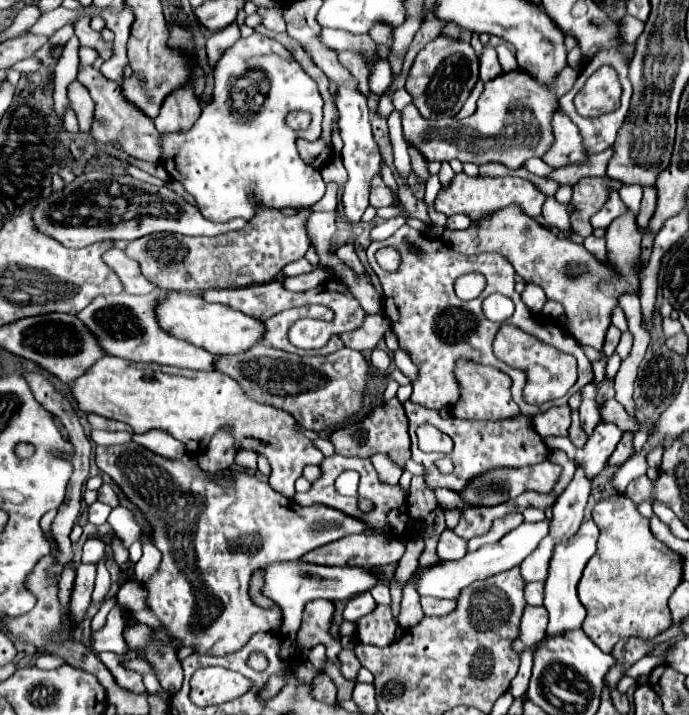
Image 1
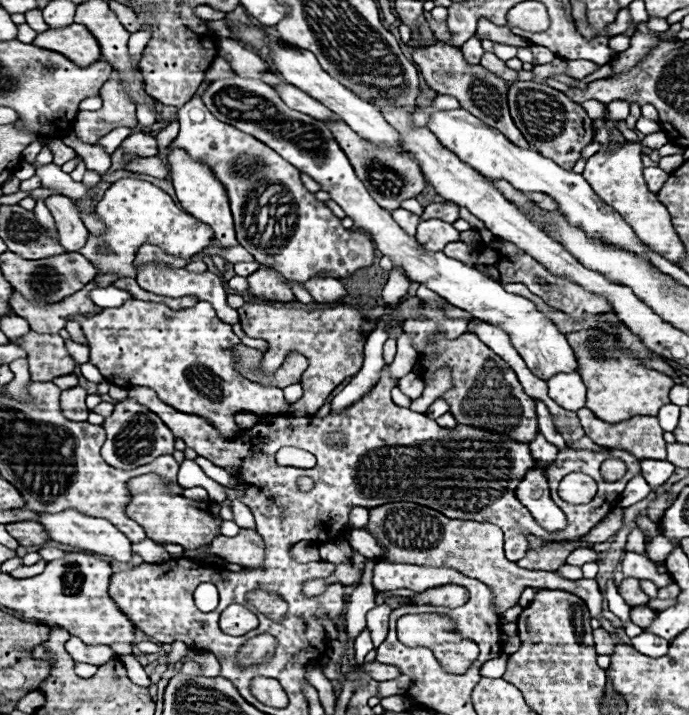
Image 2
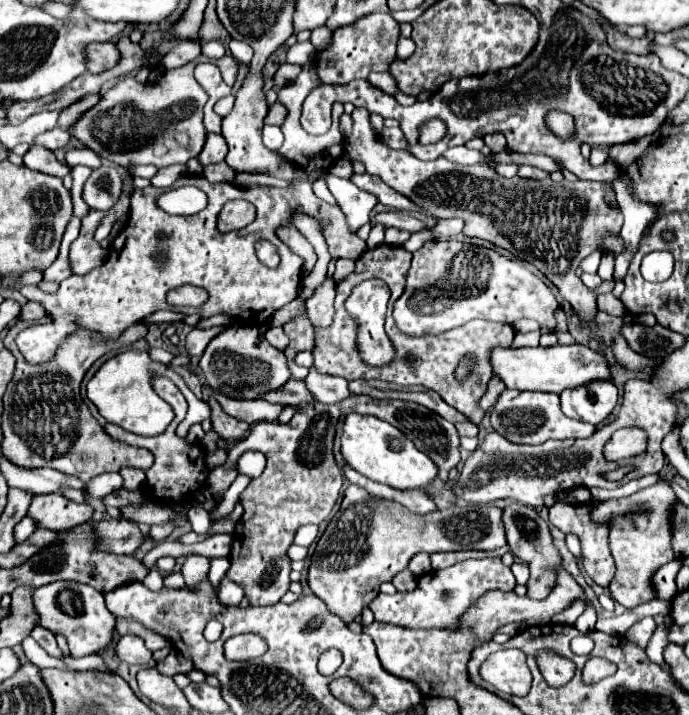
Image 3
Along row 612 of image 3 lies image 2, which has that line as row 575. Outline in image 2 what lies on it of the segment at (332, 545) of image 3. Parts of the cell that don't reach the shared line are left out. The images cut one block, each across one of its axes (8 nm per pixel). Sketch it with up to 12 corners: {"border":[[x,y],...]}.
{"border":[[336,564],[330,582],[354,586],[360,582],[360,570],[348,564]]}

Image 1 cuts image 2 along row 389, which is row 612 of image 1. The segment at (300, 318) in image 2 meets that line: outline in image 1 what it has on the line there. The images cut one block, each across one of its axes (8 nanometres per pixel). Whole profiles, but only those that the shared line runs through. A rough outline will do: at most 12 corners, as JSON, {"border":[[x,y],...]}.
{"border":[[334,602],[306,604],[296,644],[324,644],[338,664],[340,642],[330,636]]}

